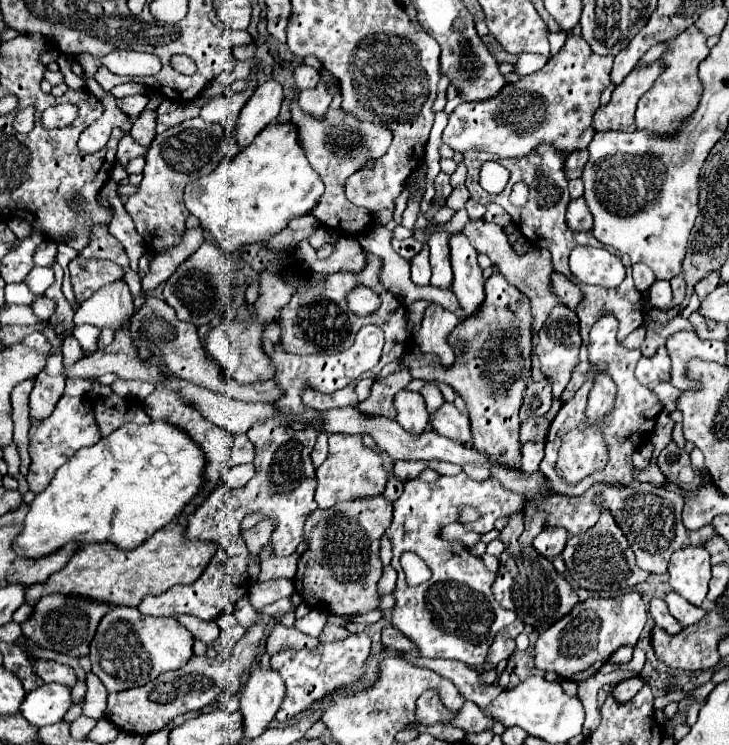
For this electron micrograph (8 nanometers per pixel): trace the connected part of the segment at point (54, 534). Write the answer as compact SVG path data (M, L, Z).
M126 423L96 445L80 449L64 463L50 485L34 497L22 531L12 541L18 557L40 559L66 543L110 543L130 551L174 521L202 485L202 453L174 425Z

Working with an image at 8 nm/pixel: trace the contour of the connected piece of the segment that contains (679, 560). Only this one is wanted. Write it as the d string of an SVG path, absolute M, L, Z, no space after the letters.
M702 545L680 549L672 555L668 573L670 587L692 605L702 607L710 581L710 553Z

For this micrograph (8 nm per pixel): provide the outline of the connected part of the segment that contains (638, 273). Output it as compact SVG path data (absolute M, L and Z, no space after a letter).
M642 263L632 265L632 277L634 277L634 287L636 287L636 291L640 291L640 293L644 293L644 291L656 281L652 269L650 269L648 265L642 265Z

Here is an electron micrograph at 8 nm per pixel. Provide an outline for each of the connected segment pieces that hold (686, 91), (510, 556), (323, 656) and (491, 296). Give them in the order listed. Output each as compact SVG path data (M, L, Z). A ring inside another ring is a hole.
M690 27L672 41L668 41L670 51L662 55L666 61L666 69L654 81L654 85L642 95L636 109L636 127L652 131L660 137L672 137L680 131L682 123L698 109L698 101L702 95L702 83L698 79L698 65L708 57L710 49L706 45L706 37L696 29Z
M518 511L508 517L506 527L500 531L498 539L506 545L506 551L502 555L502 565L506 565L506 573L504 573L506 585L492 585L492 591L496 601L504 609L514 611L526 625L532 625L538 633L542 633L544 629L560 621L564 615L568 615L568 611L574 609L574 605L580 603L580 599L576 591L570 587L570 583L556 573L550 561L546 561L546 557L542 559L542 555L538 555L532 547L522 549L518 545L518 537L522 529L524 529L524 519L522 513Z
M352 633L346 639L332 641L332 643L320 643L316 649L286 649L276 655L272 655L270 665L282 675L286 683L286 695L284 701L276 713L276 719L286 723L304 709L308 709L314 701L330 695L334 689L340 689L344 685L352 685L362 677L364 661L370 655L370 637L366 633Z
M494 273L486 281L486 301L478 311L478 317L468 317L458 323L458 327L448 337L448 343L454 341L454 333L462 333L466 341L470 341L470 349L462 351L462 357L456 357L456 363L450 369L442 365L426 365L420 357L426 357L418 347L406 357L392 361L382 369L380 377L386 377L394 371L394 367L406 365L414 377L422 379L438 379L448 383L468 405L470 423L474 427L474 449L484 453L490 461L522 469L520 463L520 419L518 409L522 405L522 393L526 389L526 381L530 379L530 353L532 353L532 331L530 331L530 301L522 297L522 293L510 285L500 273Z

